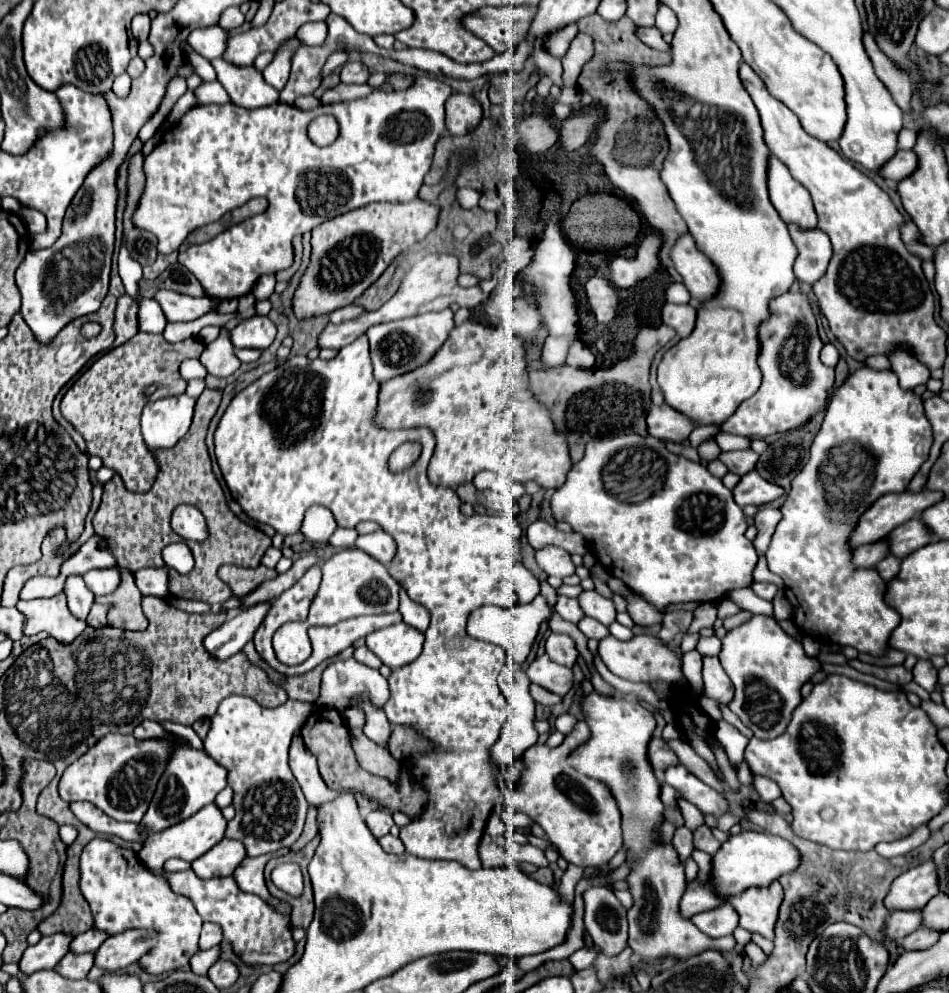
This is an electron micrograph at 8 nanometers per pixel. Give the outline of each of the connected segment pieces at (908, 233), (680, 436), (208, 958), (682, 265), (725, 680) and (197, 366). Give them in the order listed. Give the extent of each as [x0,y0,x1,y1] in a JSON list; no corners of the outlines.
[[901,221,920,244],[648,404,696,442],[190,944,222,976],[670,234,720,298],[704,656,734,704],[180,358,206,380]]

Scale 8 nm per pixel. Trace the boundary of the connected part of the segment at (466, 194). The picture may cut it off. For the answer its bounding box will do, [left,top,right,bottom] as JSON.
[456,188,481,208]

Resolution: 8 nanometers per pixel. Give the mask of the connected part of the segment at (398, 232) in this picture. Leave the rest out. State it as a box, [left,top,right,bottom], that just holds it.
[292,198,438,320]

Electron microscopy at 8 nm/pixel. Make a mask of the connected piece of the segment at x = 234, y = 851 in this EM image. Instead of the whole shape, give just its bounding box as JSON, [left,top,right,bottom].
[192,838,246,878]

